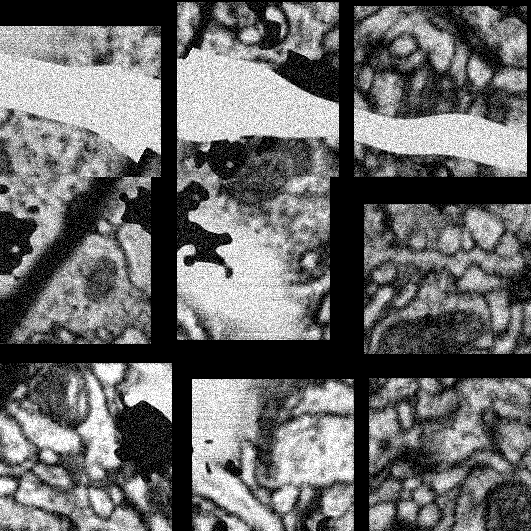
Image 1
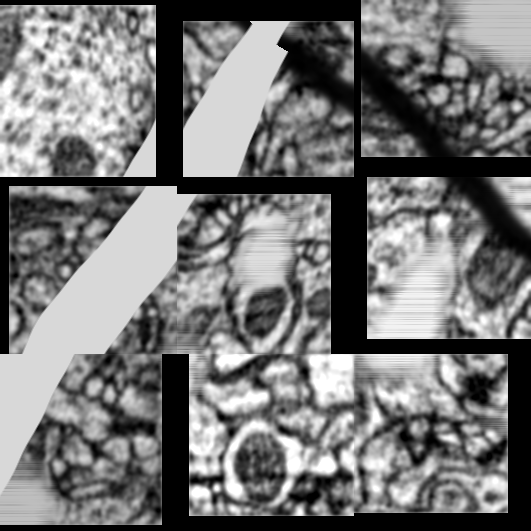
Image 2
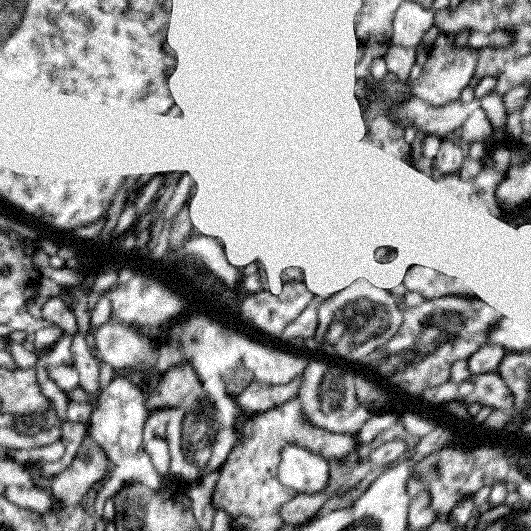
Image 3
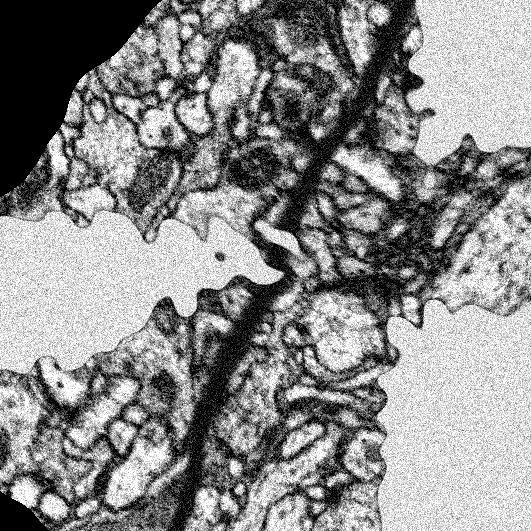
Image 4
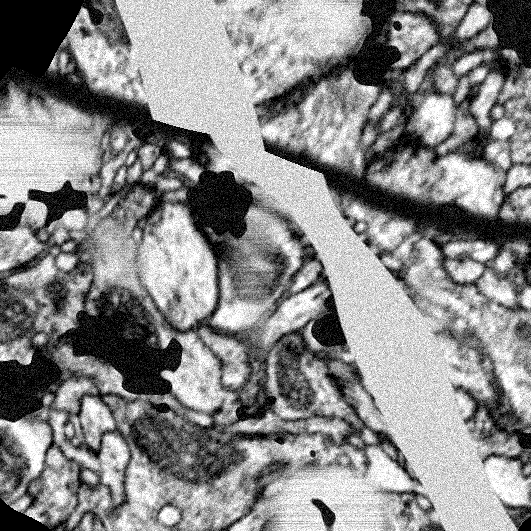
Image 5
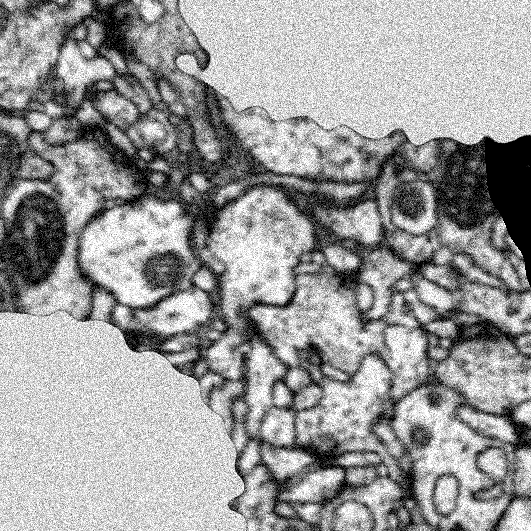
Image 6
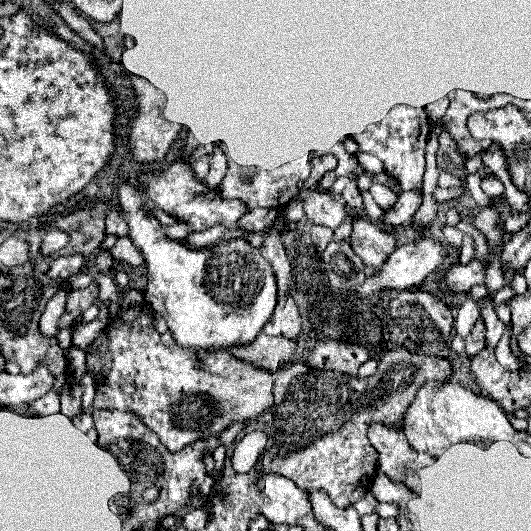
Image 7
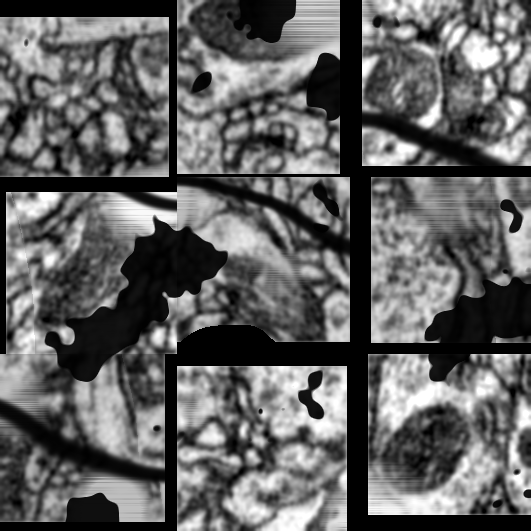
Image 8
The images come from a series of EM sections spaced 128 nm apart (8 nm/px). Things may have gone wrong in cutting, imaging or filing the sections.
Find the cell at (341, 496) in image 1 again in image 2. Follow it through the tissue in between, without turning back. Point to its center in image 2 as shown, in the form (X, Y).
(495, 281)

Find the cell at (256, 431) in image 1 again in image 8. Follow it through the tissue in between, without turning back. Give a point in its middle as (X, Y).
(481, 54)

